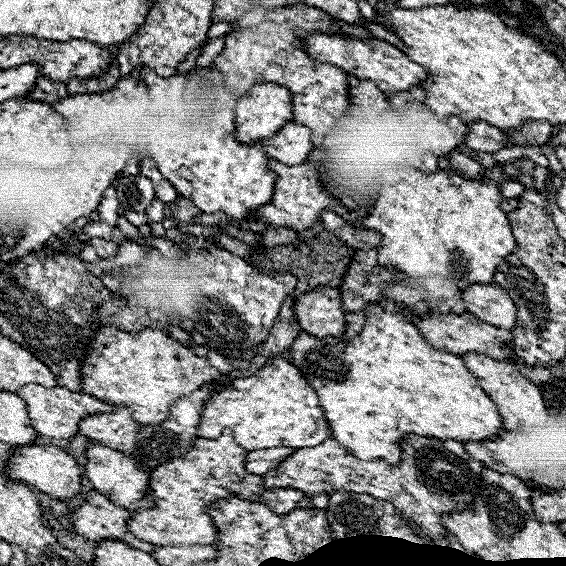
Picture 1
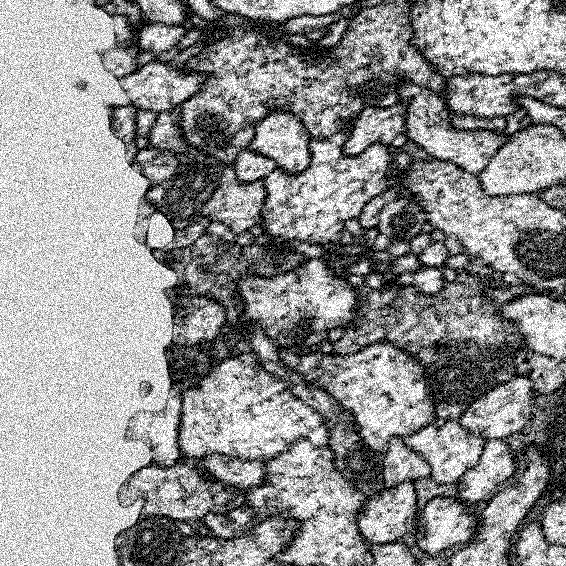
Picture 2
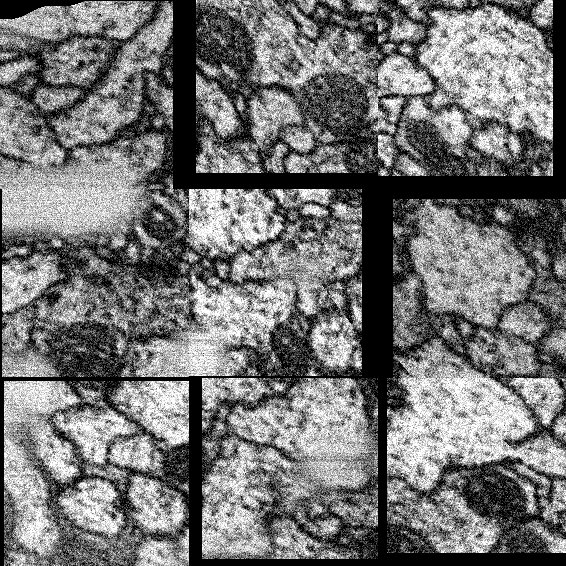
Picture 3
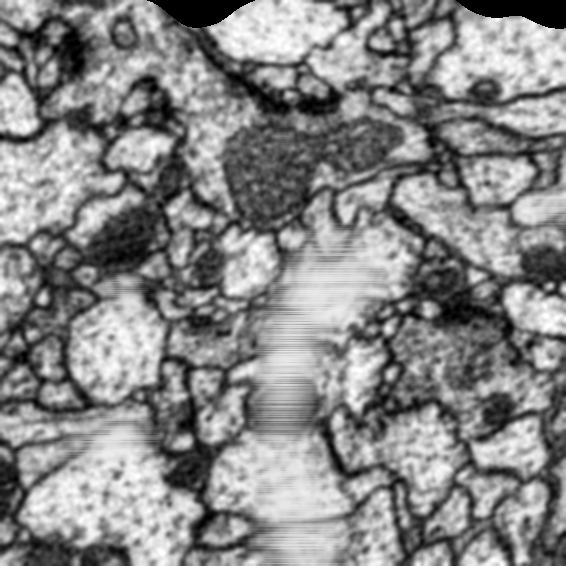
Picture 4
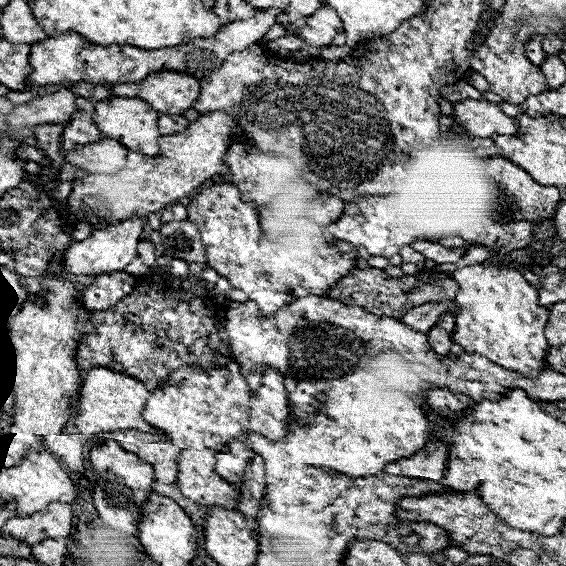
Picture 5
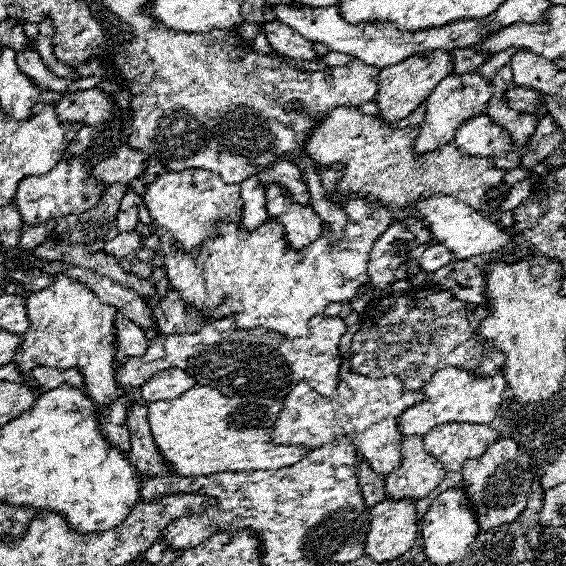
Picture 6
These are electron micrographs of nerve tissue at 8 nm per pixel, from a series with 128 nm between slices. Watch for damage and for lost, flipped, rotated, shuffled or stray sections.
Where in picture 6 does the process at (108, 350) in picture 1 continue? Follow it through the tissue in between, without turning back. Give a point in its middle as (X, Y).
(365, 409)

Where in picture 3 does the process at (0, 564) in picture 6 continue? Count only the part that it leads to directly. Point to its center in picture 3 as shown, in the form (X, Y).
(465, 518)

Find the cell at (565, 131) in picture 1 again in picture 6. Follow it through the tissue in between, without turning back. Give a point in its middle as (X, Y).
(6, 224)

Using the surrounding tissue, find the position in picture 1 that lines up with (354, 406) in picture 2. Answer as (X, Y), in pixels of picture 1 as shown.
(180, 400)

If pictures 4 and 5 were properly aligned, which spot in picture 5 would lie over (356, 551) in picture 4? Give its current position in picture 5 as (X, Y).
(304, 504)

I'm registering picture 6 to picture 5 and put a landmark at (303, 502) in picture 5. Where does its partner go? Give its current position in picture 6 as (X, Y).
(322, 487)

